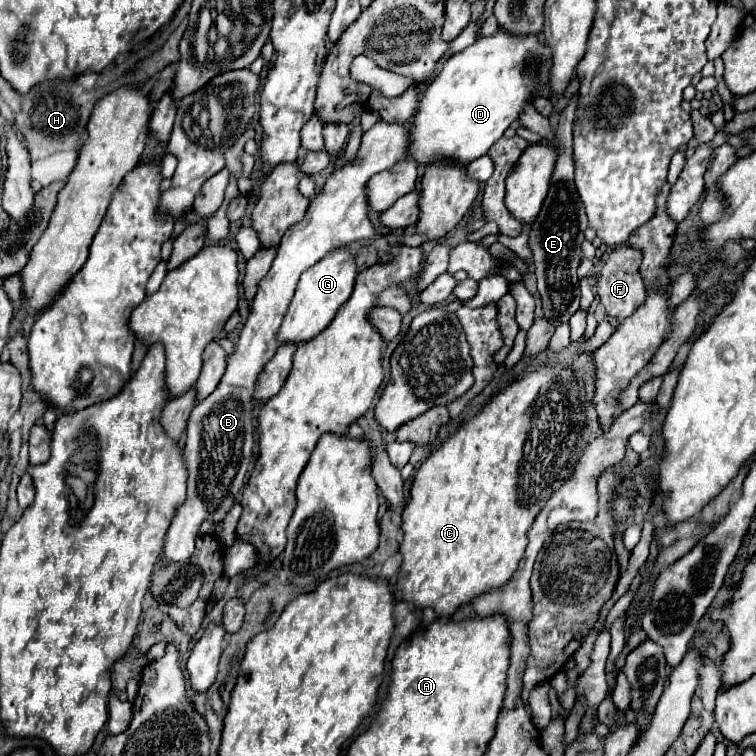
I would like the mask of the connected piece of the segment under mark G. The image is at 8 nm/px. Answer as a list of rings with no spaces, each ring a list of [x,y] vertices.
[[[336,249],[336,253],[328,253],[324,261],[318,261],[312,269],[304,271],[304,275],[298,281],[296,293],[288,305],[288,311],[284,313],[282,325],[276,333],[278,345],[286,343],[306,343],[316,337],[316,333],[322,333],[334,319],[336,311],[340,309],[342,303],[348,301],[354,289],[354,279],[356,279],[356,261],[350,261],[350,253],[346,249]]]

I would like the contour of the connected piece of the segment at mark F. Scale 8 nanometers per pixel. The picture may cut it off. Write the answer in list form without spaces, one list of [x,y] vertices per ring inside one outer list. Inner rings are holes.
[[[620,245],[608,255],[604,265],[596,273],[596,279],[598,279],[596,281],[596,297],[598,297],[598,301],[604,307],[604,313],[608,317],[624,321],[626,317],[630,317],[644,303],[646,287],[644,287],[644,281],[638,273],[640,261],[642,261],[642,251],[640,249],[630,247],[630,245]]]

